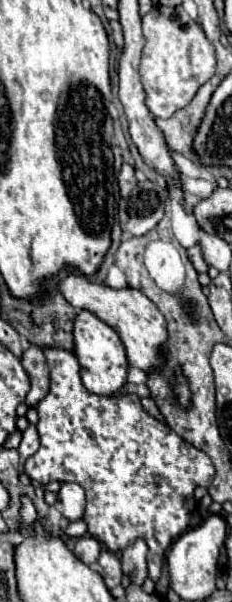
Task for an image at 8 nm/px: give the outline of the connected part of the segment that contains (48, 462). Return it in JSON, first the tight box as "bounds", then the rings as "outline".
{"bounds":[24,348,214,582],"outline":[[[46,348],[46,360],[50,366],[50,392],[38,402],[38,434],[40,448],[32,454],[24,470],[36,482],[76,482],[86,492],[84,522],[88,524],[88,534],[102,542],[110,552],[122,552],[126,546],[136,542],[142,534],[142,540],[148,544],[148,576],[158,582],[164,554],[168,546],[182,532],[188,530],[190,518],[196,512],[194,490],[204,484],[202,478],[214,478],[214,466],[210,458],[192,448],[192,444],[180,440],[164,422],[150,416],[136,394],[112,394],[96,396],[88,392],[80,382],[80,366],[72,350],[66,348]]]}

